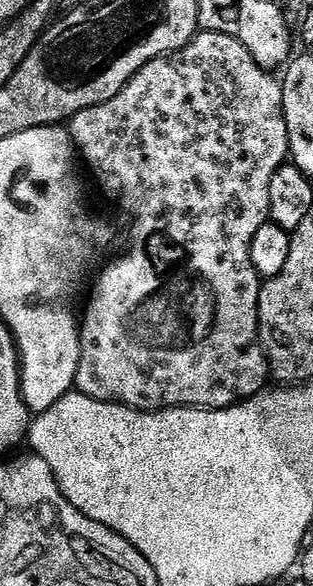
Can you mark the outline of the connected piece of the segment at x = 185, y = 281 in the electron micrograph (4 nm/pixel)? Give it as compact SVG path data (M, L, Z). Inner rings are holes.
M201 30L180 51L167 56L159 56L157 60L151 60L146 66L142 66L142 70L138 70L138 74L134 74L134 78L130 78L127 86L117 96L110 98L110 102L102 102L98 106L90 106L72 117L70 121L72 143L76 145L79 159L83 163L84 160L88 163L88 168L92 171L93 178L100 183L101 190L110 199L120 200L121 210L132 219L132 245L129 246L128 253L125 256L118 257L101 274L100 281L97 282L96 289L92 292L92 301L89 302L88 309L85 312L83 309L82 312L82 323L80 326L80 369L76 375L75 383L75 387L82 395L89 396L95 400L107 400L109 404L124 404L128 408L137 408L140 412L158 412L166 408L230 408L233 404L241 400L248 400L251 396L259 396L261 392L265 391L267 384L264 383L270 380L270 365L268 363L265 345L260 341L260 315L258 314L258 306L260 305L262 277L256 272L256 267L252 261L252 243L254 242L255 235L258 234L258 230L262 230L262 226L269 223L270 220L271 179L274 178L275 172L283 167L289 159L288 131L286 130L286 118L284 117L284 107L282 106L283 89L283 83L273 73L267 72L262 66L258 66L258 62L254 62L250 50L246 50L246 46L242 46L242 42L238 42L221 32L205 32Z

